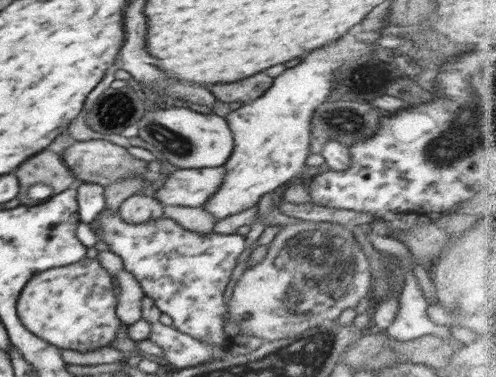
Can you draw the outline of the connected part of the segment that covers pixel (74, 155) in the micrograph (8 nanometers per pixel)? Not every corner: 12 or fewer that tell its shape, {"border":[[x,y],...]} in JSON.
{"border":[[107,140],[64,150],[76,181],[104,187],[129,176],[155,177],[148,162]]}

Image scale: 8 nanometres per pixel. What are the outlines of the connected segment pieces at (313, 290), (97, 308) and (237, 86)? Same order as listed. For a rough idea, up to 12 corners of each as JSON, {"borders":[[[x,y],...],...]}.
{"borders":[[[280,225],[234,286],[242,334],[278,341],[370,296],[352,228]],[[96,259],[36,273],[18,300],[32,334],[77,352],[123,325]],[[268,74],[216,84],[222,102],[252,102],[272,86]]]}

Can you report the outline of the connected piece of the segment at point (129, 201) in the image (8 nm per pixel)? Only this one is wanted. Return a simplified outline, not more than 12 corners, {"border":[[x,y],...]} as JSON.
{"border":[[144,194],[127,198],[118,214],[132,224],[156,221],[163,204]]}

